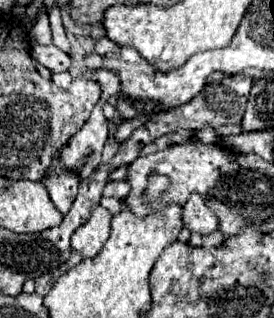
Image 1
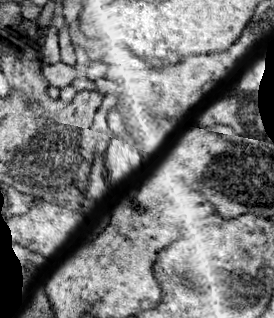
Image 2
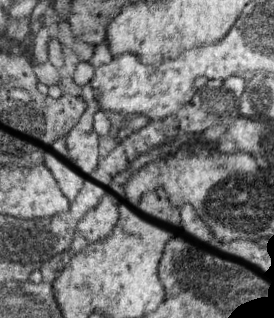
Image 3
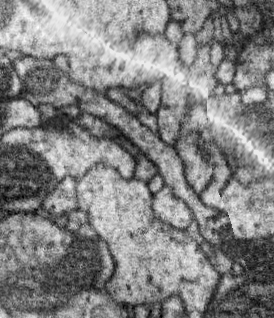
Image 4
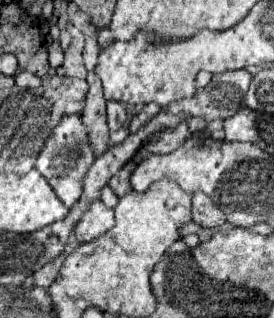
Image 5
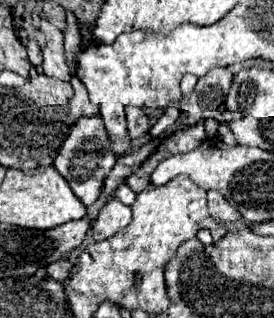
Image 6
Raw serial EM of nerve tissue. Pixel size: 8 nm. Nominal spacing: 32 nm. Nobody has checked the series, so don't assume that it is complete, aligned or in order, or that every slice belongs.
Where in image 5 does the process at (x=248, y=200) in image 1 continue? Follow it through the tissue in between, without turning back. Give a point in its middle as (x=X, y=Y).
(x=251, y=187)

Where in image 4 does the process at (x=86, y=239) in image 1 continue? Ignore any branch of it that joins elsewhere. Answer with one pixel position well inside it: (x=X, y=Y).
(x=168, y=210)

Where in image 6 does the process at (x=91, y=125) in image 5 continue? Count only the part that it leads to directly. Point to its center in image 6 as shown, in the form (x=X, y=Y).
(x=113, y=109)

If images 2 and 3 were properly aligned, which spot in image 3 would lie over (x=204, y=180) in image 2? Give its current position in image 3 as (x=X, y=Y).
(x=204, y=209)

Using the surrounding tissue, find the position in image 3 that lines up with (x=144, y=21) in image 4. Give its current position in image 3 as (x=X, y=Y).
(x=134, y=39)

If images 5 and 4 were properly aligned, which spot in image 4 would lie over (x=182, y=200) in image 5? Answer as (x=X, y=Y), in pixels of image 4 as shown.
(x=83, y=185)

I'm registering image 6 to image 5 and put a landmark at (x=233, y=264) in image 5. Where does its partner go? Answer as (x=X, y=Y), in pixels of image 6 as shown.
(x=248, y=264)

